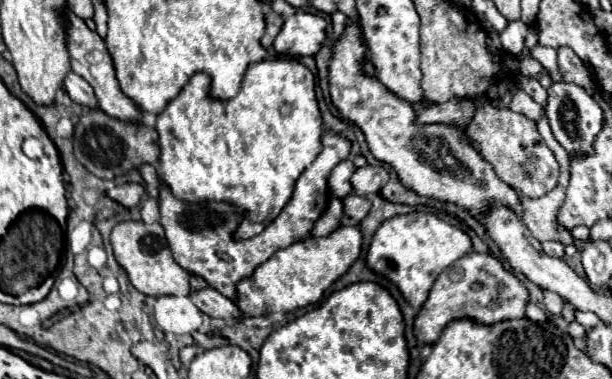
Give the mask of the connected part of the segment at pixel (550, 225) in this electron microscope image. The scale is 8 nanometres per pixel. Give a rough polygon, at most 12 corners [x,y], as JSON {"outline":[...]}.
{"outline":[[569,164],[555,190],[541,198],[521,196],[517,214],[539,240],[579,242],[557,228],[557,208],[565,200]]}

